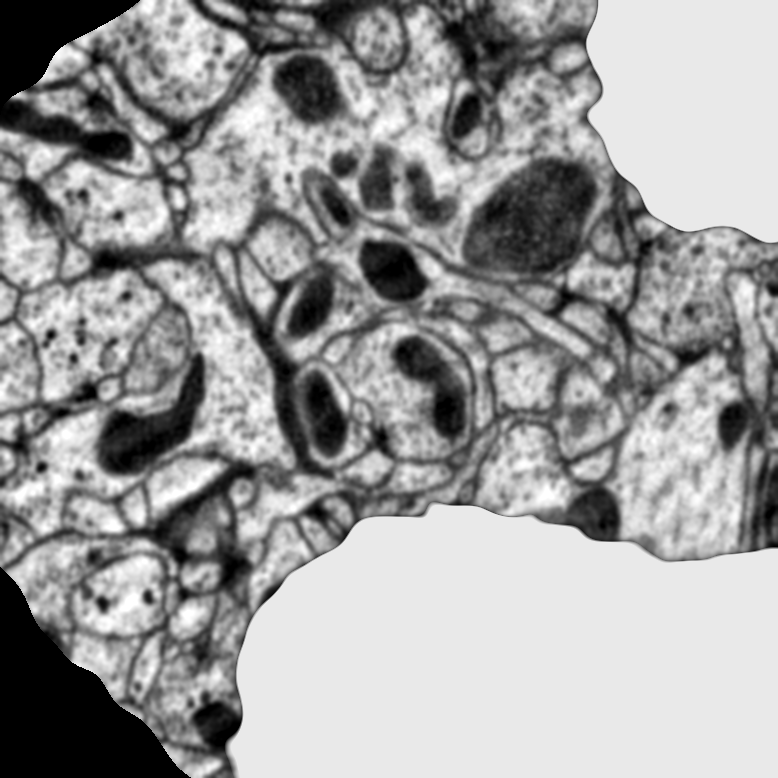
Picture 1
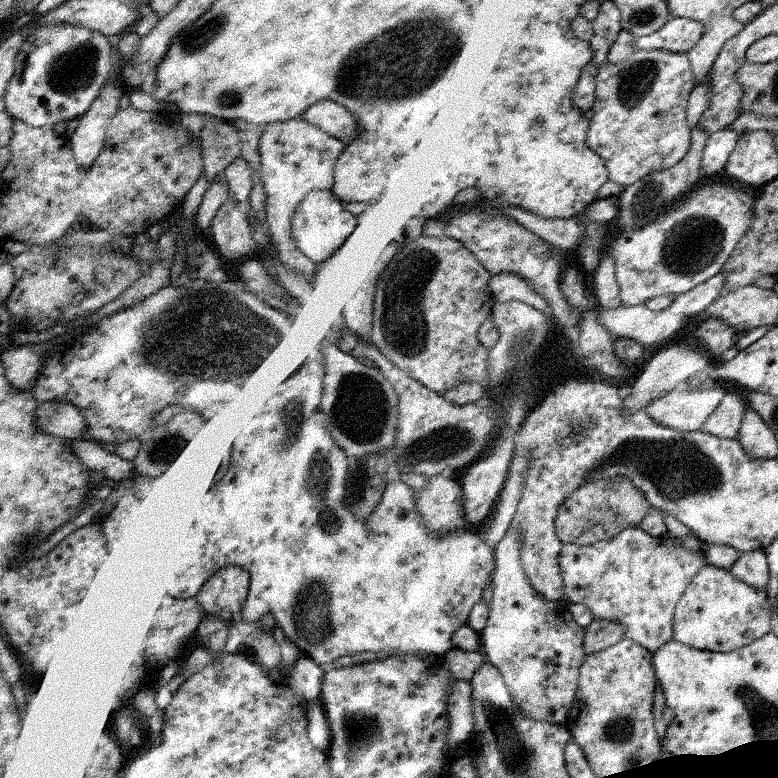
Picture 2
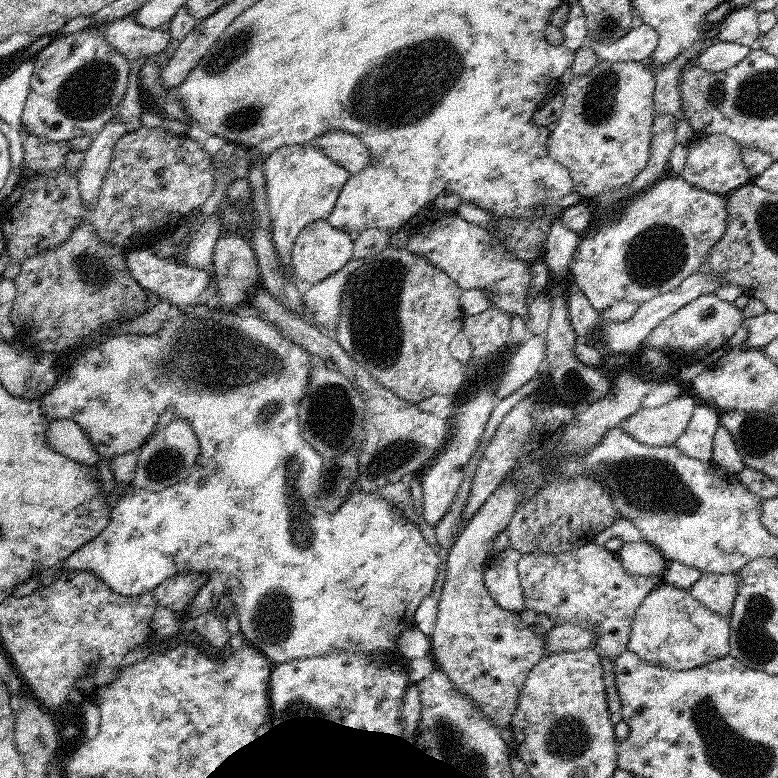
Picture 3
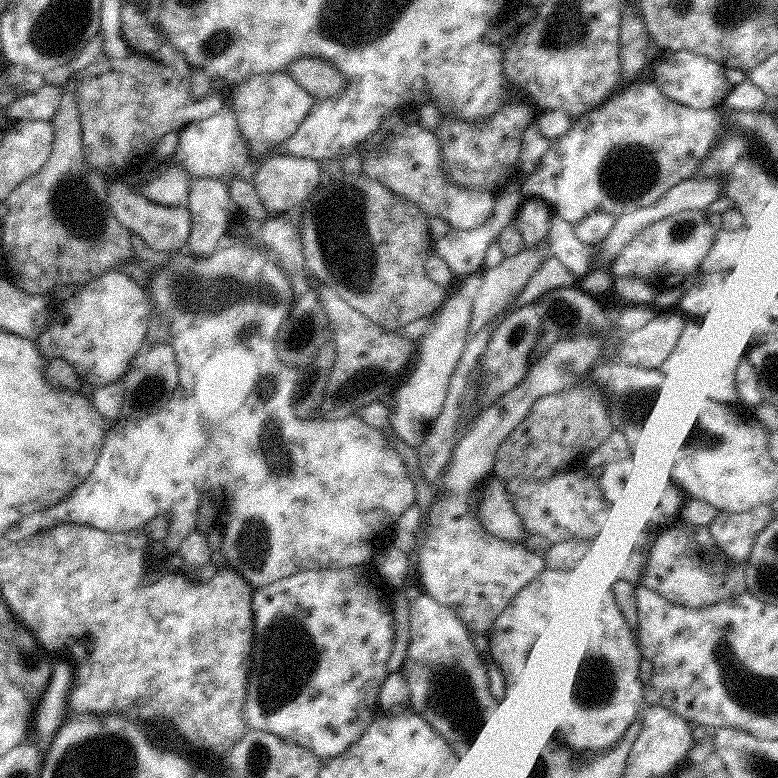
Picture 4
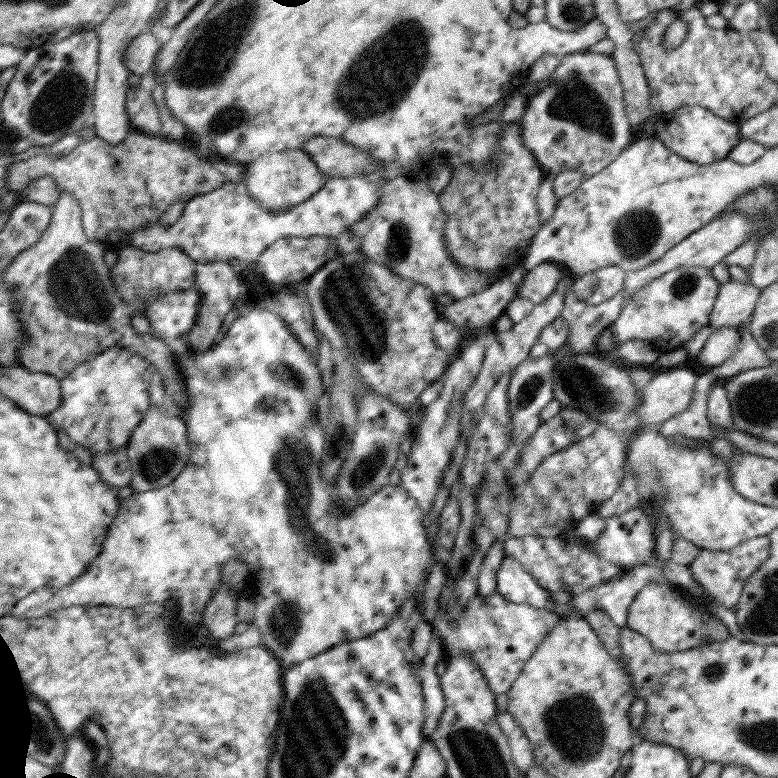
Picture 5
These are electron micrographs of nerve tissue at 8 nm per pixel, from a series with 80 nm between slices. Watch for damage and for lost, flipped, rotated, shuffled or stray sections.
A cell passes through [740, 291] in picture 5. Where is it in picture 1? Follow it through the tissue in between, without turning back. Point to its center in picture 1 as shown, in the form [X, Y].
[146, 665]

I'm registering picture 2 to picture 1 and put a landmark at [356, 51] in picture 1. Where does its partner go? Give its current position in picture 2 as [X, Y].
[243, 599]

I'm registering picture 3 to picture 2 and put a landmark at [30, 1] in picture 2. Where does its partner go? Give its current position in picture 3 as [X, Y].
[47, 24]

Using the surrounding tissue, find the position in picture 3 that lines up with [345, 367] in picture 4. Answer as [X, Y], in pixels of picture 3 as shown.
[374, 444]

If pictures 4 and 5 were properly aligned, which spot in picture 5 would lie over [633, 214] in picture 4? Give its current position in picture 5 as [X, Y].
[638, 273]

